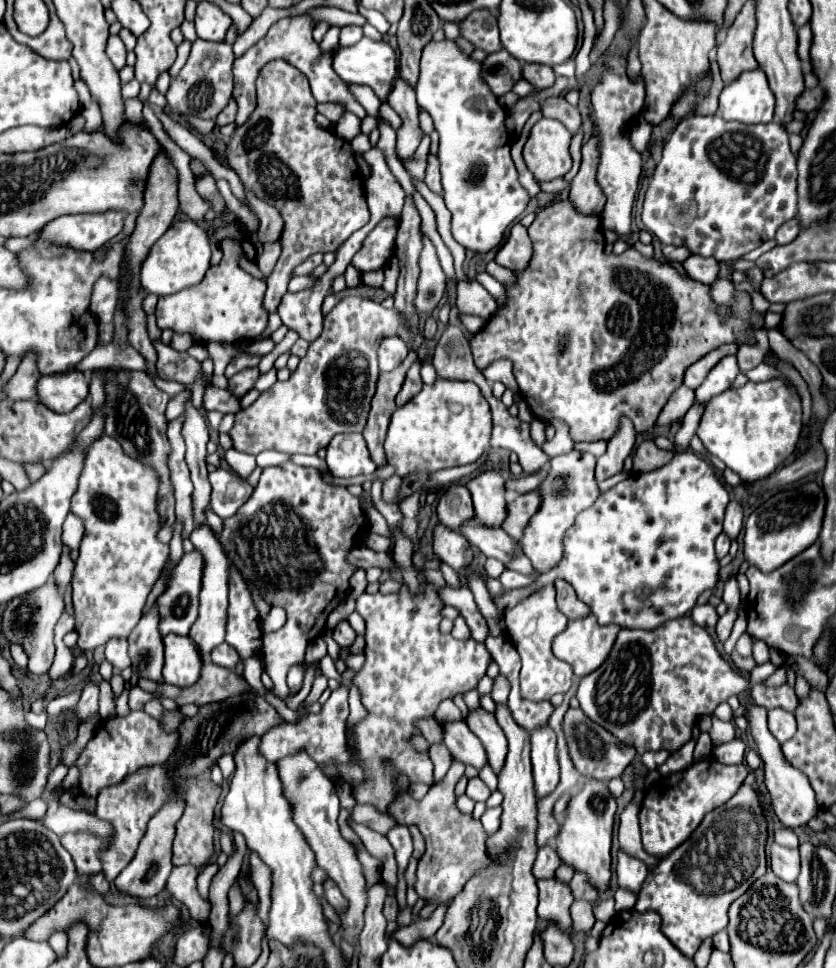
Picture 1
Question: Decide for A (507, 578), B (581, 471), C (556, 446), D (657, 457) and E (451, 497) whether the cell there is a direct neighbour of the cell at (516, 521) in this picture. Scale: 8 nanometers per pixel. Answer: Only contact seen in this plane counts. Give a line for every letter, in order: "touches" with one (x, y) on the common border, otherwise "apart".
A: apart
B: touches (533, 514)
C: apart
D: apart
E: apart

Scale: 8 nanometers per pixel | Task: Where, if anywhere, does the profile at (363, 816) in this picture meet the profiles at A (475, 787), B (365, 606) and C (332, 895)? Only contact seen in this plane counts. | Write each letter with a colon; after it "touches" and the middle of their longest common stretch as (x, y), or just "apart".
A: apart
B: touches (373, 807)
C: apart

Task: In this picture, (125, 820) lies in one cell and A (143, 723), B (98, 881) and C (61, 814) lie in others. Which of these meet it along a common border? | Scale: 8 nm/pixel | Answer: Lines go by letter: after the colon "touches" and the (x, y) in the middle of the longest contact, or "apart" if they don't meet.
A: touches (126, 776)
B: touches (105, 876)
C: touches (107, 821)

